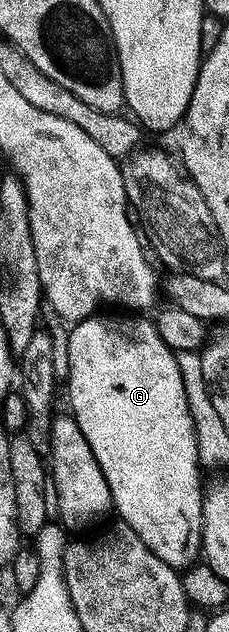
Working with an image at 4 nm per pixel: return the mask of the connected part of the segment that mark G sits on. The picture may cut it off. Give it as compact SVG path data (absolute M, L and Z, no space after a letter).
M98 315L95 317L88 317L87 320L81 322L80 325L72 326L71 332L73 334L69 337L69 405L71 416L77 421L79 429L83 431L83 435L87 437L87 442L90 443L91 449L94 452L95 459L98 460L99 467L102 468L103 475L106 476L107 483L110 484L111 495L113 496L113 508L116 515L118 514L120 520L124 524L130 525L134 529L136 535L163 561L169 564L171 568L178 571L188 571L196 566L203 557L203 538L205 535L205 493L203 492L203 485L201 489L201 473L203 474L203 466L199 459L199 447L197 446L197 432L195 431L195 423L191 419L191 407L187 403L187 387L183 387L183 375L179 375L179 363L177 362L177 353L170 349L169 344L166 343L162 337L161 332L156 327L152 320L150 321L124 321L121 317L105 317L106 315Z

